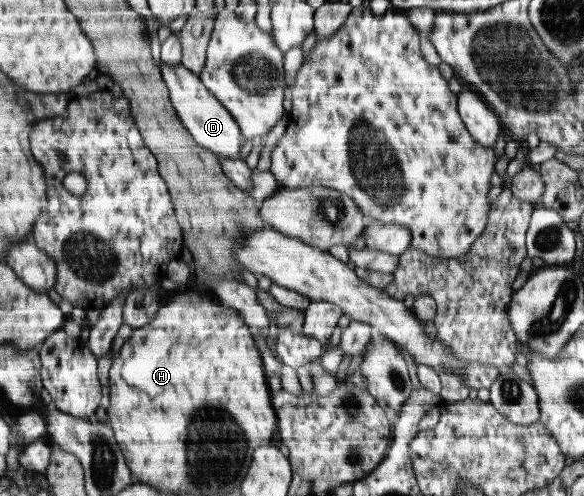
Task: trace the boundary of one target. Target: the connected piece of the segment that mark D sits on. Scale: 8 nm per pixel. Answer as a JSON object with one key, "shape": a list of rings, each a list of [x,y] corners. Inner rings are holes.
{"shape":[[[163,62],[161,74],[167,87],[169,87],[171,100],[176,108],[177,115],[197,143],[207,151],[219,156],[220,160],[242,160],[239,152],[245,141],[242,138],[241,127],[234,120],[233,115],[221,105],[220,101],[212,96],[209,88],[202,84],[200,77],[182,64],[170,67]]]}

